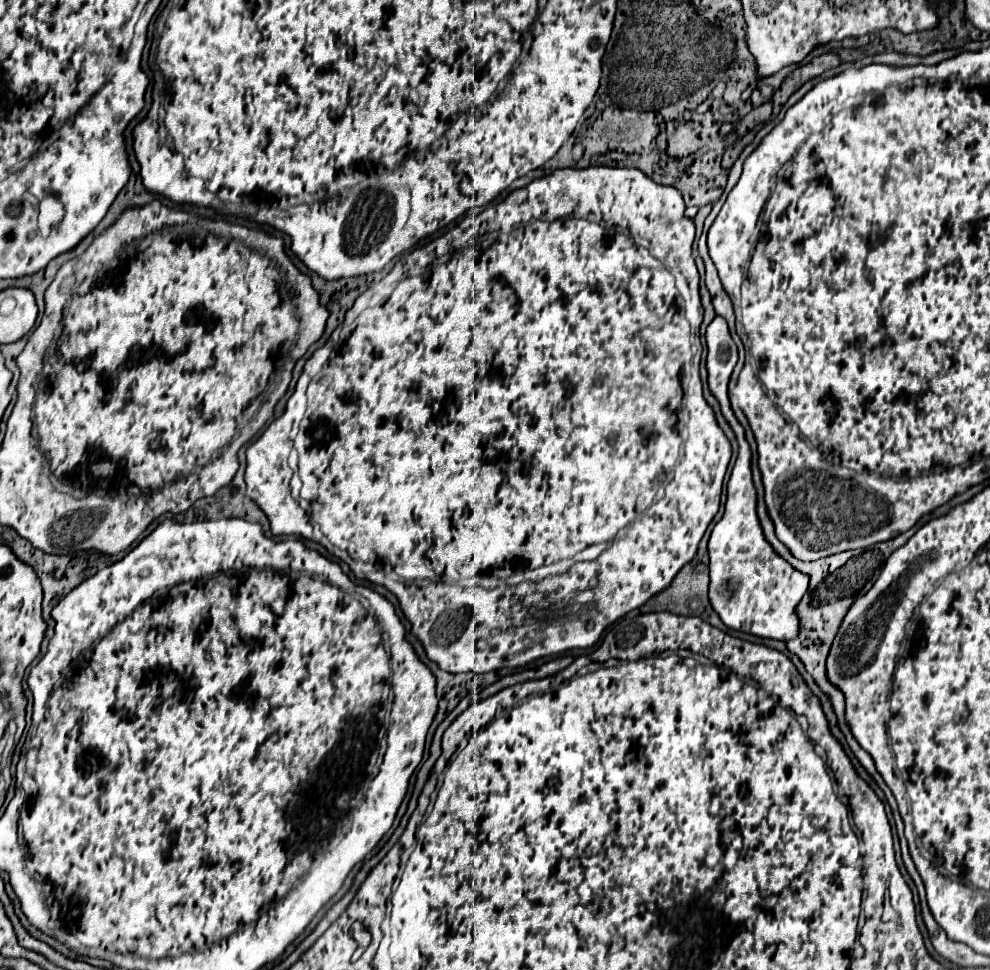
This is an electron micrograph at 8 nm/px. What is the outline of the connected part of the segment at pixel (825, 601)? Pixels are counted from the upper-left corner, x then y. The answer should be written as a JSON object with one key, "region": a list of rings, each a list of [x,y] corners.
{"region":[[[918,523],[916,527],[912,527],[910,531],[898,535],[898,537],[894,537],[894,539],[890,539],[890,541],[876,543],[874,547],[836,553],[836,555],[824,557],[824,559],[818,559],[818,561],[800,561],[800,559],[796,559],[796,557],[790,553],[790,549],[788,549],[782,541],[778,541],[776,537],[768,539],[768,541],[772,543],[772,547],[776,547],[776,553],[778,553],[778,555],[782,555],[784,559],[788,559],[788,563],[792,563],[792,567],[796,567],[796,569],[800,569],[800,571],[804,571],[804,573],[810,575],[810,589],[808,589],[808,595],[802,599],[800,607],[796,609],[796,611],[800,611],[800,619],[804,619],[804,627],[800,629],[800,635],[798,635],[796,639],[788,641],[786,645],[788,645],[788,649],[790,649],[792,653],[796,653],[796,655],[802,659],[802,663],[806,665],[806,671],[812,673],[812,677],[816,679],[816,683],[820,685],[820,689],[822,689],[824,693],[830,695],[832,707],[834,707],[834,711],[836,711],[836,715],[838,715],[840,729],[844,731],[850,749],[854,751],[854,755],[858,757],[858,761],[866,767],[866,771],[874,777],[874,781],[876,781],[876,783],[880,785],[880,789],[884,791],[884,795],[886,795],[886,799],[888,799],[888,803],[890,803],[890,807],[892,807],[892,813],[894,813],[894,817],[896,817],[896,823],[902,821],[902,817],[900,817],[900,813],[898,813],[896,799],[894,799],[894,795],[890,793],[890,789],[888,789],[888,785],[884,783],[884,779],[878,775],[872,755],[870,755],[868,751],[864,751],[864,749],[858,745],[858,741],[854,739],[854,735],[852,735],[852,731],[850,731],[850,727],[848,727],[846,713],[844,713],[846,699],[844,699],[844,693],[842,693],[834,683],[830,683],[828,675],[826,675],[826,657],[828,657],[828,651],[830,651],[830,647],[832,647],[832,641],[834,641],[834,637],[836,637],[836,633],[838,633],[838,627],[840,627],[840,623],[842,623],[842,619],[844,619],[844,615],[846,615],[846,611],[848,611],[848,607],[850,607],[850,605],[836,605],[836,599],[844,599],[844,597],[862,597],[862,595],[874,585],[874,581],[876,581],[876,577],[880,575],[880,571],[882,571],[886,559],[888,559],[898,547],[902,547],[902,545],[918,531],[918,527],[920,527],[920,523]]]}

